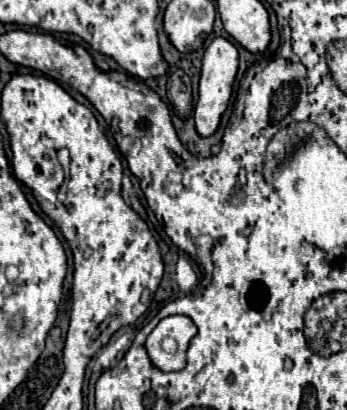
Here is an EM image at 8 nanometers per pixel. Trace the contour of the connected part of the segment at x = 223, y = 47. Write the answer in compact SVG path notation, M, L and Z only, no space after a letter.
M213 38L213 42L207 46L203 56L203 68L201 68L201 82L199 82L199 102L195 106L195 126L201 136L211 136L221 122L221 114L227 110L227 104L233 94L233 82L237 76L239 66L239 54L237 48L225 40L225 38Z

